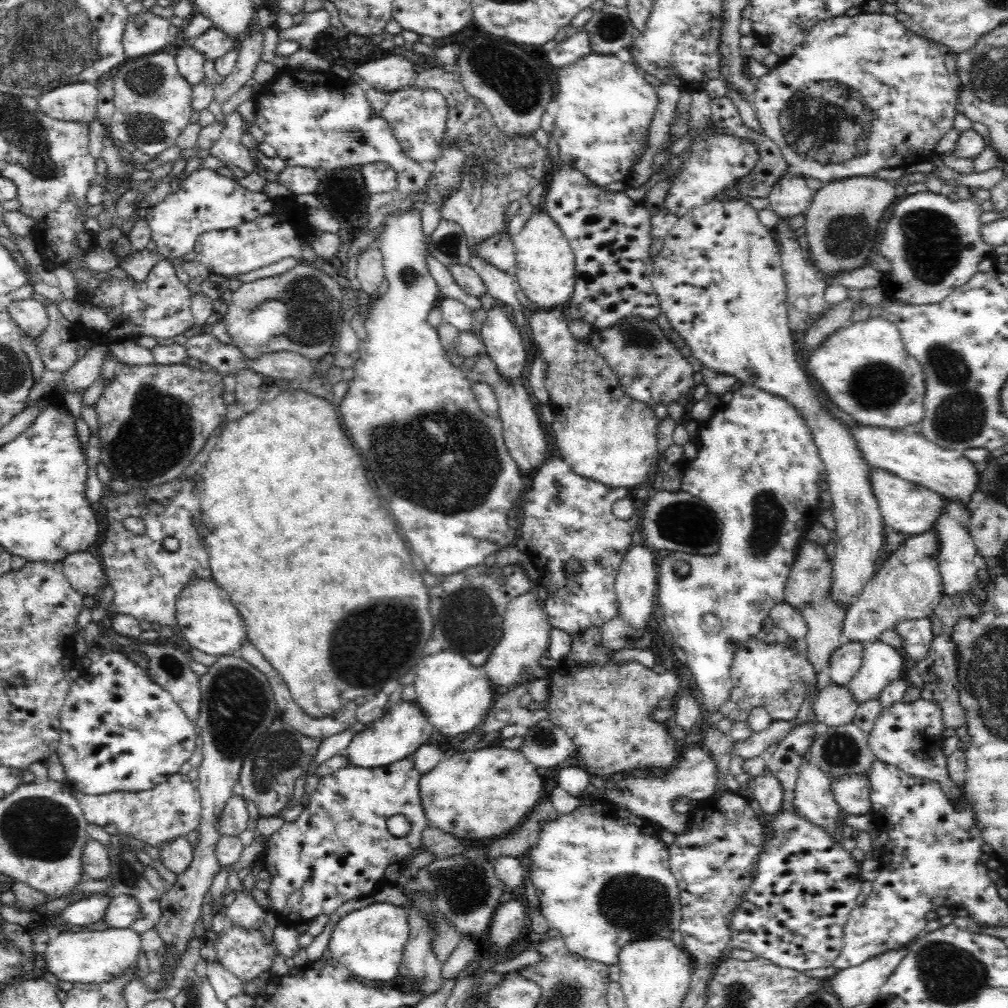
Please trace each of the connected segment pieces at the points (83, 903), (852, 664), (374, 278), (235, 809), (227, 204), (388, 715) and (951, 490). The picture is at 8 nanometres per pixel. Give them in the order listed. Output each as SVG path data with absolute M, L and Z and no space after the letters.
M90 893L88 897L67 905L59 916L67 924L86 926L103 920L106 907L110 901L111 898L104 893Z
M850 640L843 643L831 654L829 678L834 685L847 685L861 667L863 646Z
M378 243L376 245L357 256L358 270L356 270L356 276L361 283L362 290L377 299L377 290L385 278L385 269L380 246Z
M233 794L224 805L220 816L216 819L215 829L222 836L239 836L246 830L249 814L242 796Z
M201 167L183 180L177 192L171 191L162 202L158 202L145 218L152 231L152 241L156 242L156 251L162 259L172 262L193 250L196 240L206 232L237 228L282 210L282 203L268 199L263 192L250 191L234 178Z
M400 701L362 732L354 734L346 750L346 759L352 767L372 769L388 766L413 755L420 746L433 742L431 738L436 735L436 729L428 723L417 703Z
M864 424L850 427L854 441L862 451L866 463L874 468L884 469L903 480L920 484L945 498L951 498L965 506L970 502L970 494L976 492L982 482L982 472L959 451L948 450L929 441L921 434L907 435L902 430L876 428Z

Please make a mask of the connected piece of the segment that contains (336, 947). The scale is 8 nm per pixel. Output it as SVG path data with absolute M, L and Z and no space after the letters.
M375 901L342 917L334 927L327 949L332 952L332 958L343 964L355 977L366 978L374 983L388 982L398 976L403 950L409 937L407 922L408 915L405 907Z

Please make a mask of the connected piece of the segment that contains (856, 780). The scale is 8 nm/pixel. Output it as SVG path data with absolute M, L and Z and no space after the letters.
M867 773L853 774L853 775L842 775L841 777L832 777L832 775L827 774L831 779L831 791L835 801L839 804L839 807L843 812L848 813L848 815L861 816L866 815L871 812L871 802L870 802L870 781L867 777Z

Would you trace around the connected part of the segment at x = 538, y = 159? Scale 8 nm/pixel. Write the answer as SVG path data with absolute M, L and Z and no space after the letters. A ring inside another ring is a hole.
M438 66L431 69L425 69L415 76L411 82L412 87L428 87L434 89L448 103L448 120L446 120L446 130L444 130L444 142L440 147L444 148L452 143L458 145L458 149L464 151L466 155L466 166L462 168L462 182L456 190L450 192L451 196L445 201L444 207L441 209L443 220L454 221L464 230L469 248L480 244L482 240L490 239L496 234L500 234L505 230L505 213L508 206L512 202L518 201L520 198L527 197L529 192L540 183L543 183L544 166L548 160L548 151L541 147L533 136L518 136L518 138L508 138L497 126L488 107L476 97L472 97L464 89L462 79L458 73L446 72Z

